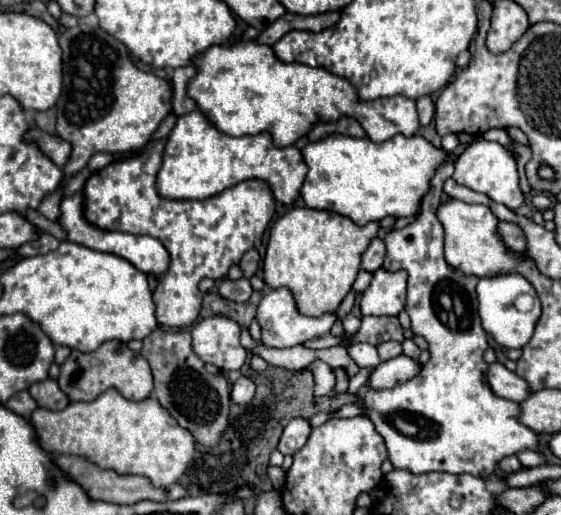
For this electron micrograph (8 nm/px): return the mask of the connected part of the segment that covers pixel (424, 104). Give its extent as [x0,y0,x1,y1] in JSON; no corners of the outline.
[417,95,435,127]

